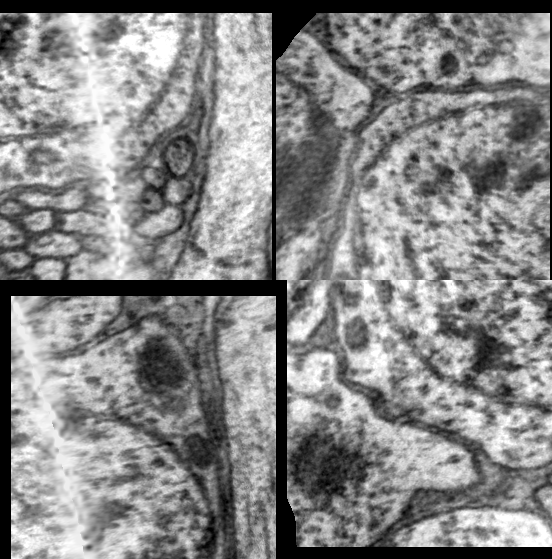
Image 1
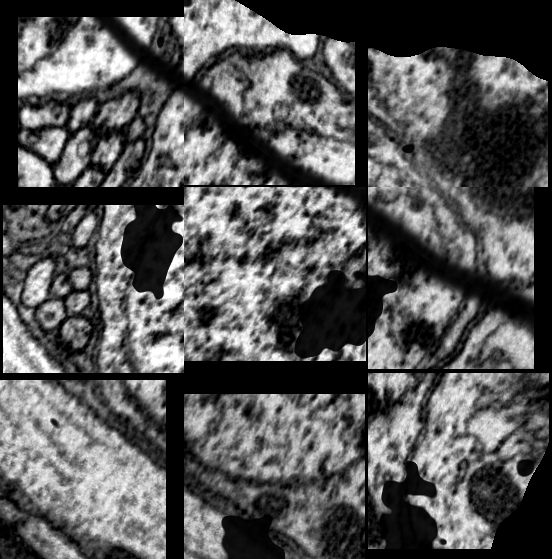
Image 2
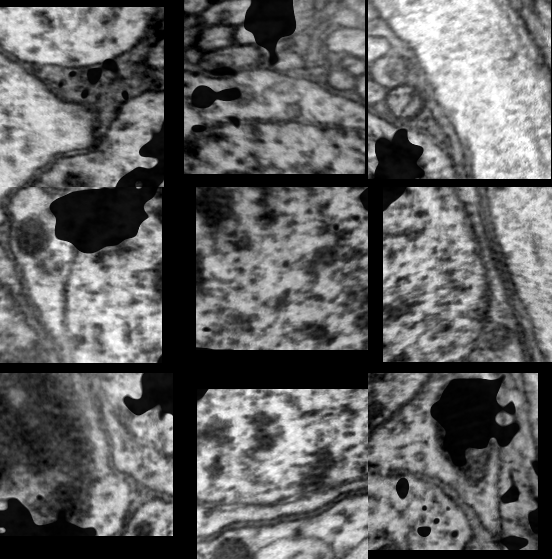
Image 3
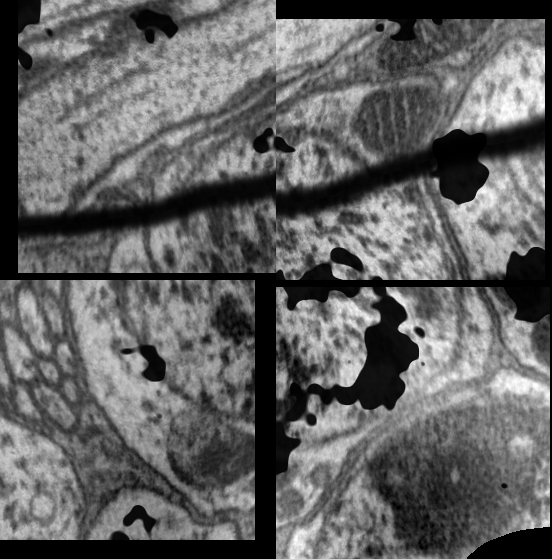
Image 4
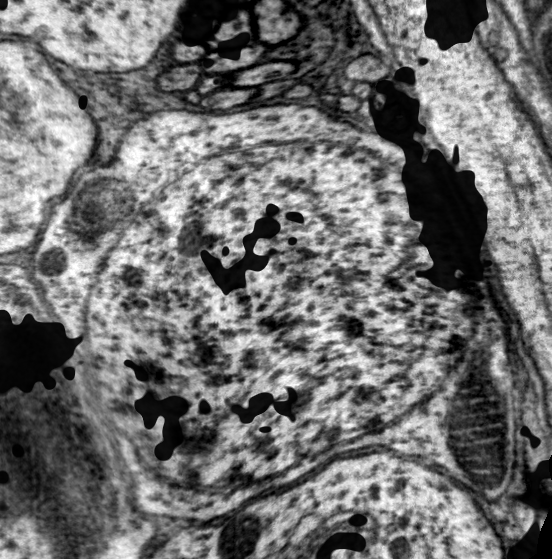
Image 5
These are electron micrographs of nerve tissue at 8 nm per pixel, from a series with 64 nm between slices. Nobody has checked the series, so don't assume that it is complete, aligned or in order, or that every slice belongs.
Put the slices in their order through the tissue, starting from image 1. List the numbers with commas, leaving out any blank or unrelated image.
1, 2, 3, 5, 4

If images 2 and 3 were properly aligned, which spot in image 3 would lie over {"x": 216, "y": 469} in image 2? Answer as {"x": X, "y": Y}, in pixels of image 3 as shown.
{"x": 486, "y": 282}

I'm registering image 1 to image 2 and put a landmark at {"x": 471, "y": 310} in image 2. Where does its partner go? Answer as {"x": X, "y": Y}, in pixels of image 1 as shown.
{"x": 479, "y": 96}

